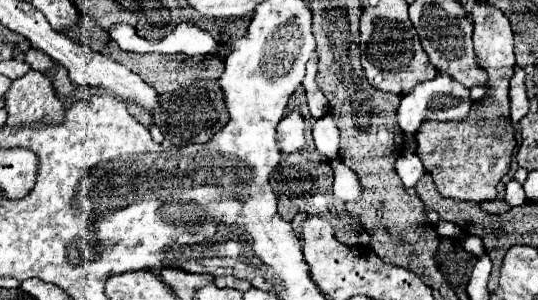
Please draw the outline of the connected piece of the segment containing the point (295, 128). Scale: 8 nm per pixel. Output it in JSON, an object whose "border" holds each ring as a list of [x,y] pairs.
{"border":[[[292,112],[290,116],[282,118],[276,132],[276,142],[282,156],[288,156],[304,146],[304,118],[300,112]]]}

